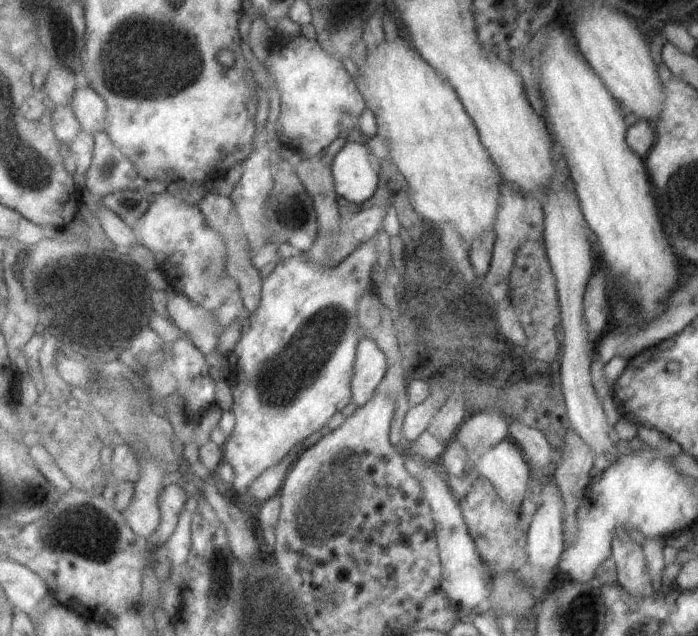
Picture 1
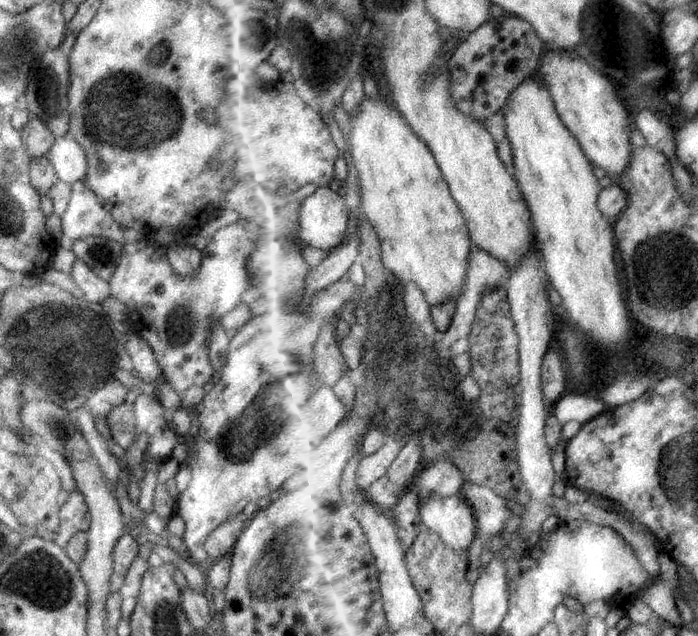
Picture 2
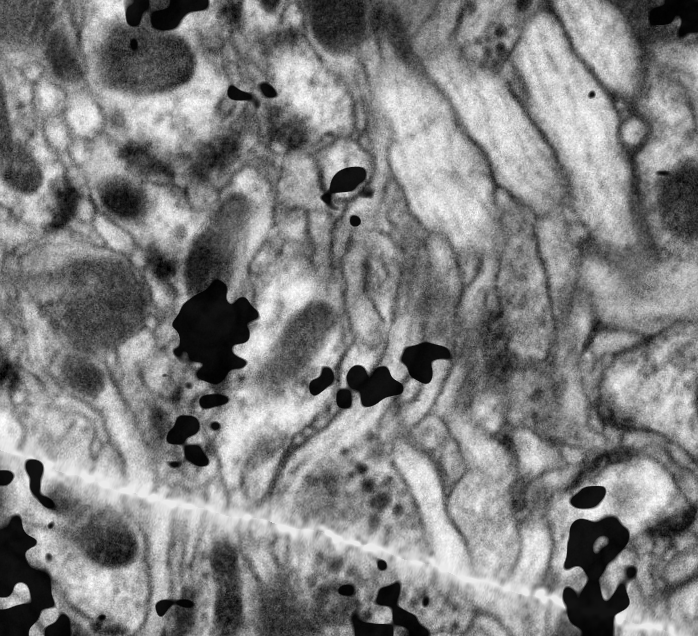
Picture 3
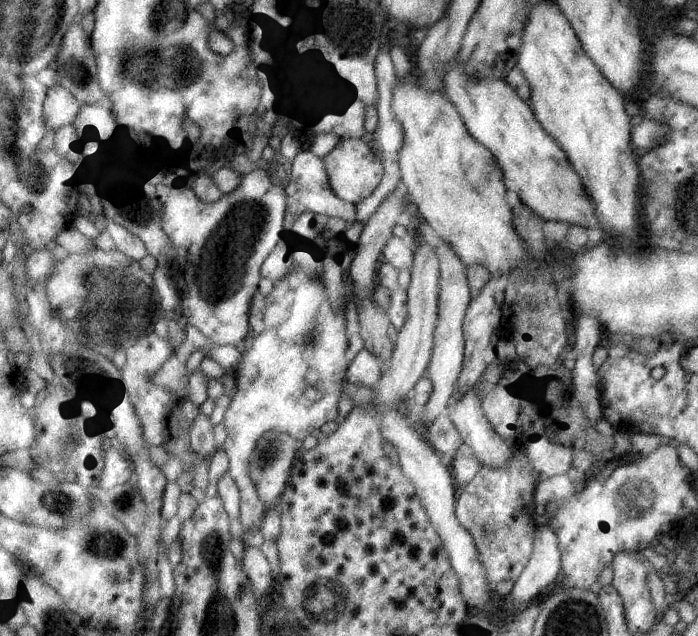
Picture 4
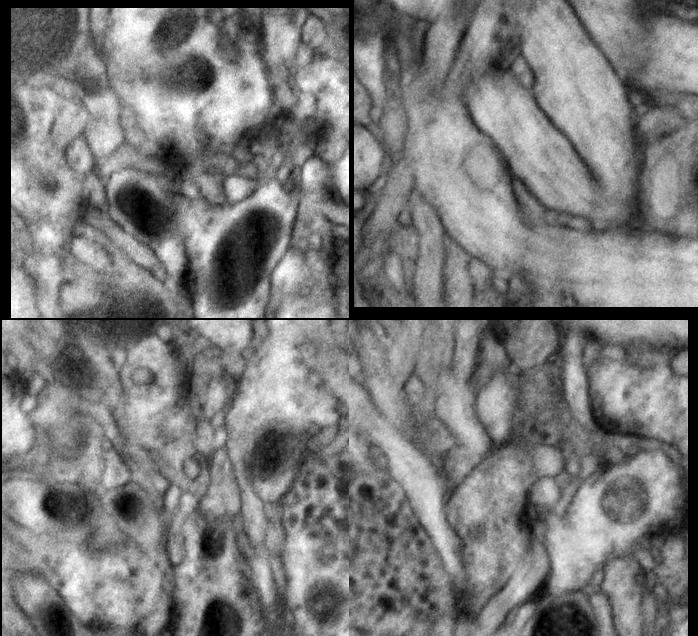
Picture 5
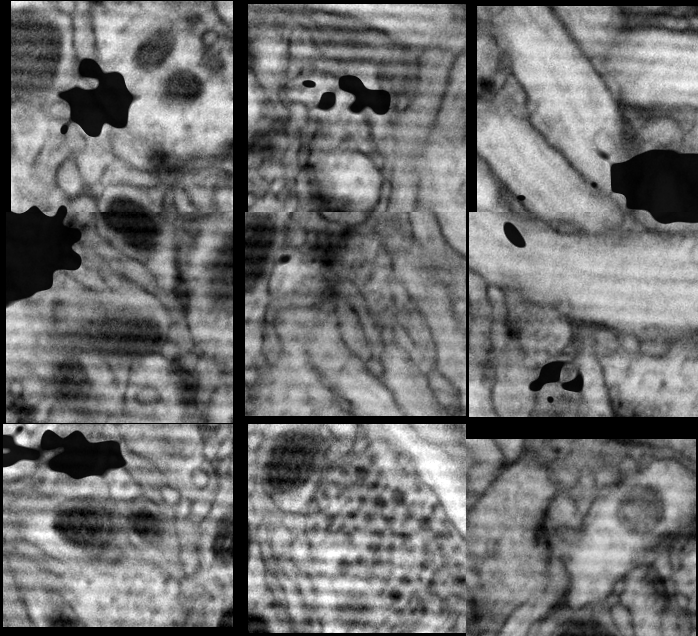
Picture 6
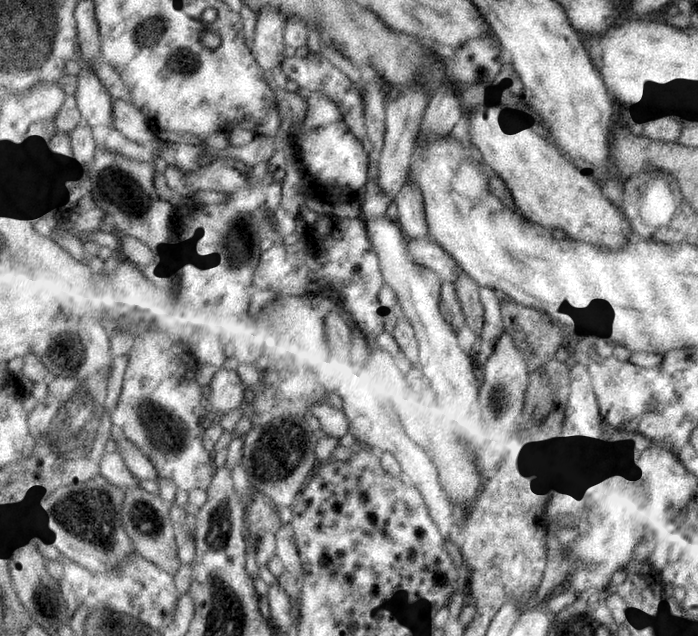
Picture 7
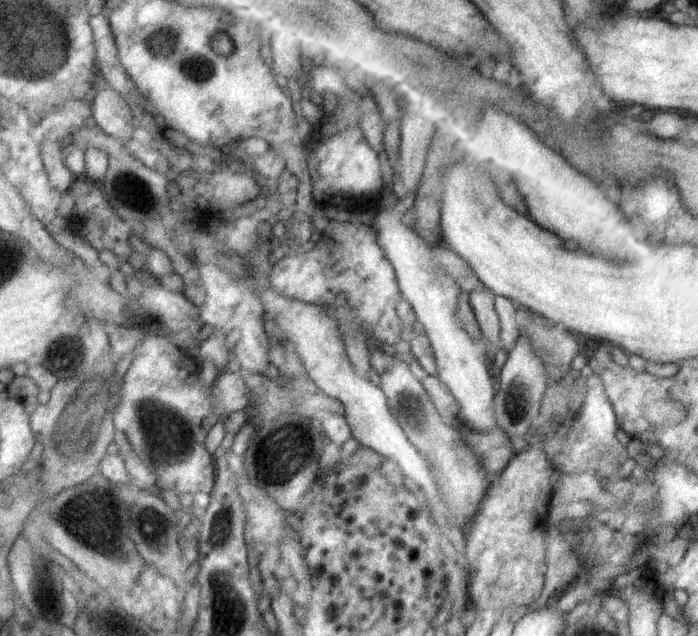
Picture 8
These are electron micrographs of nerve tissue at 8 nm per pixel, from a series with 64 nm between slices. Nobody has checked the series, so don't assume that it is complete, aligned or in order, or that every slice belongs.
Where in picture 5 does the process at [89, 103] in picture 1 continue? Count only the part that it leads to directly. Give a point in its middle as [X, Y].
[105, 137]

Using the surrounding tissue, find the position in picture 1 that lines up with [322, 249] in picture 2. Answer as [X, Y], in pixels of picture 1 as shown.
[356, 202]

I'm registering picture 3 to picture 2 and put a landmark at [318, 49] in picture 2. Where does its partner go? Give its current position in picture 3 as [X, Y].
[328, 0]

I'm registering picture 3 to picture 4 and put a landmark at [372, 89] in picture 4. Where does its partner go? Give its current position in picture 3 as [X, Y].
[362, 86]

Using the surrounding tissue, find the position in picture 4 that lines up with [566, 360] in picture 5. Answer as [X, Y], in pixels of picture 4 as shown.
[576, 359]

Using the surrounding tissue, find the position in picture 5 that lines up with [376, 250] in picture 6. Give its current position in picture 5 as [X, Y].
[375, 236]

